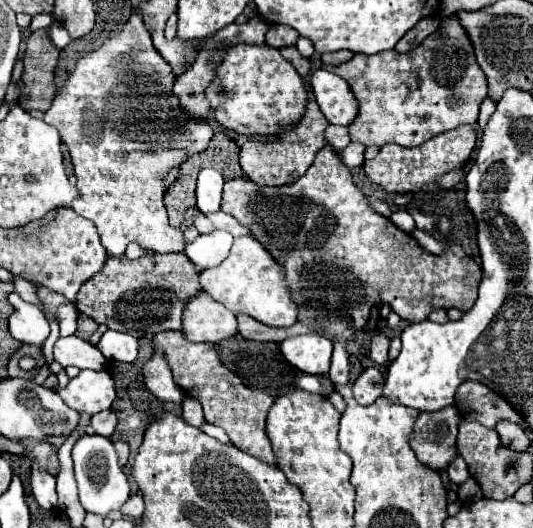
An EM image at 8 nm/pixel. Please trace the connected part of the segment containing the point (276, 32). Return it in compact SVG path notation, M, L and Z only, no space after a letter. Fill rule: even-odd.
M272 25L266 33L266 45L270 47L286 47L286 45L296 45L298 41L297 31L292 27L284 27L284 25Z

